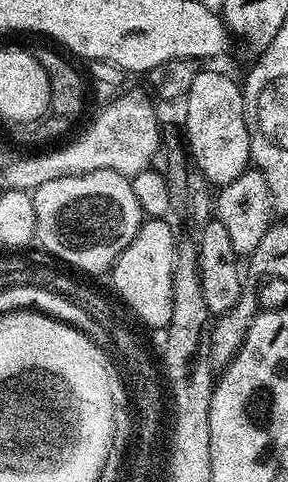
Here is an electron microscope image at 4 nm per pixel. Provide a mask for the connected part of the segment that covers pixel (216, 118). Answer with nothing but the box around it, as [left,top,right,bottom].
[183,68,250,188]

